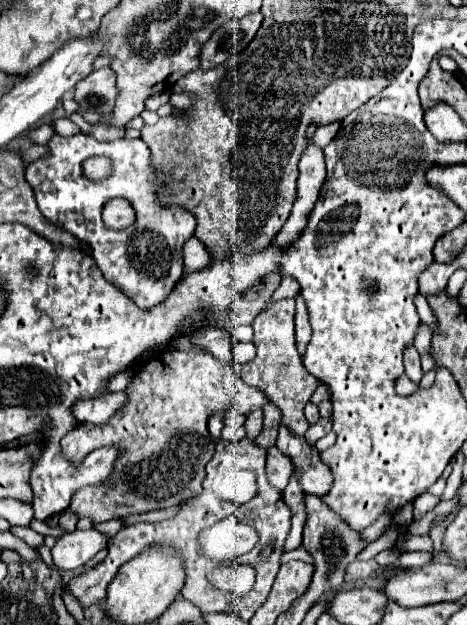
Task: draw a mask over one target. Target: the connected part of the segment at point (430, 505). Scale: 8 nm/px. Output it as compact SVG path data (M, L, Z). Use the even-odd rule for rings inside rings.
M424 492L418 496L413 505L413 517L415 520L420 519L429 510L433 509L440 501L440 497L435 496L429 492Z

